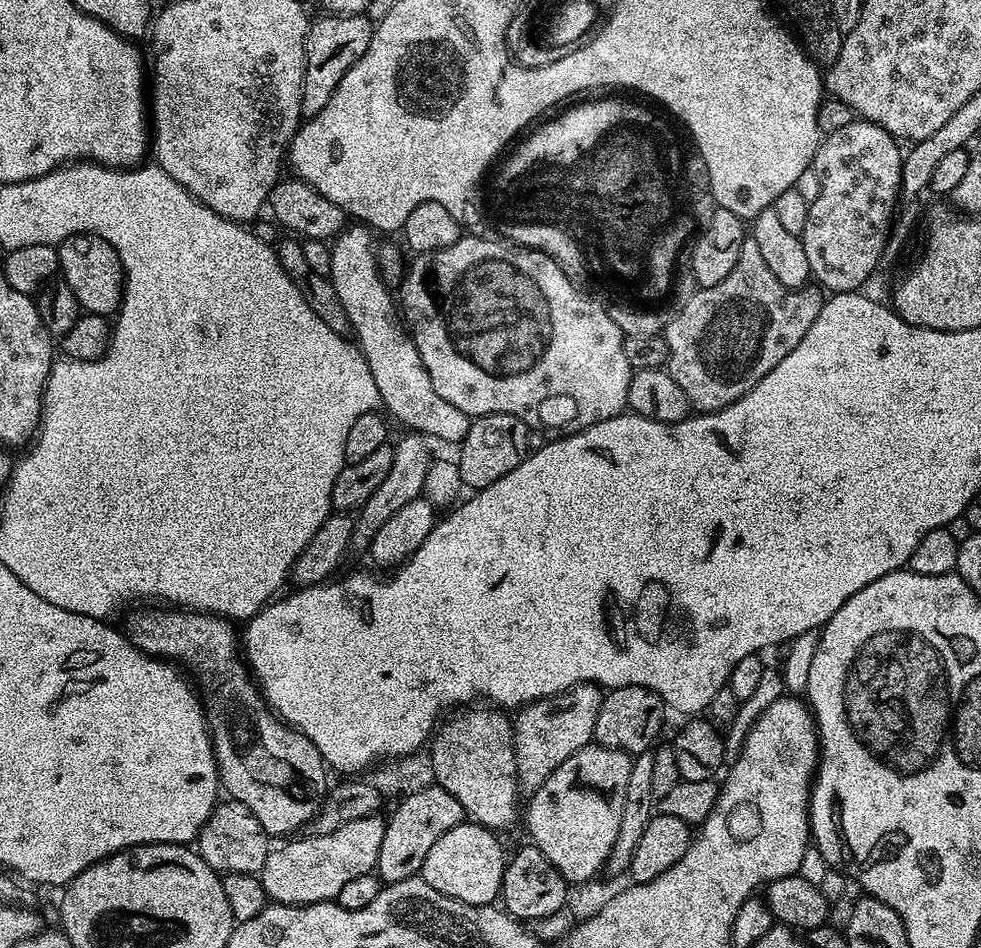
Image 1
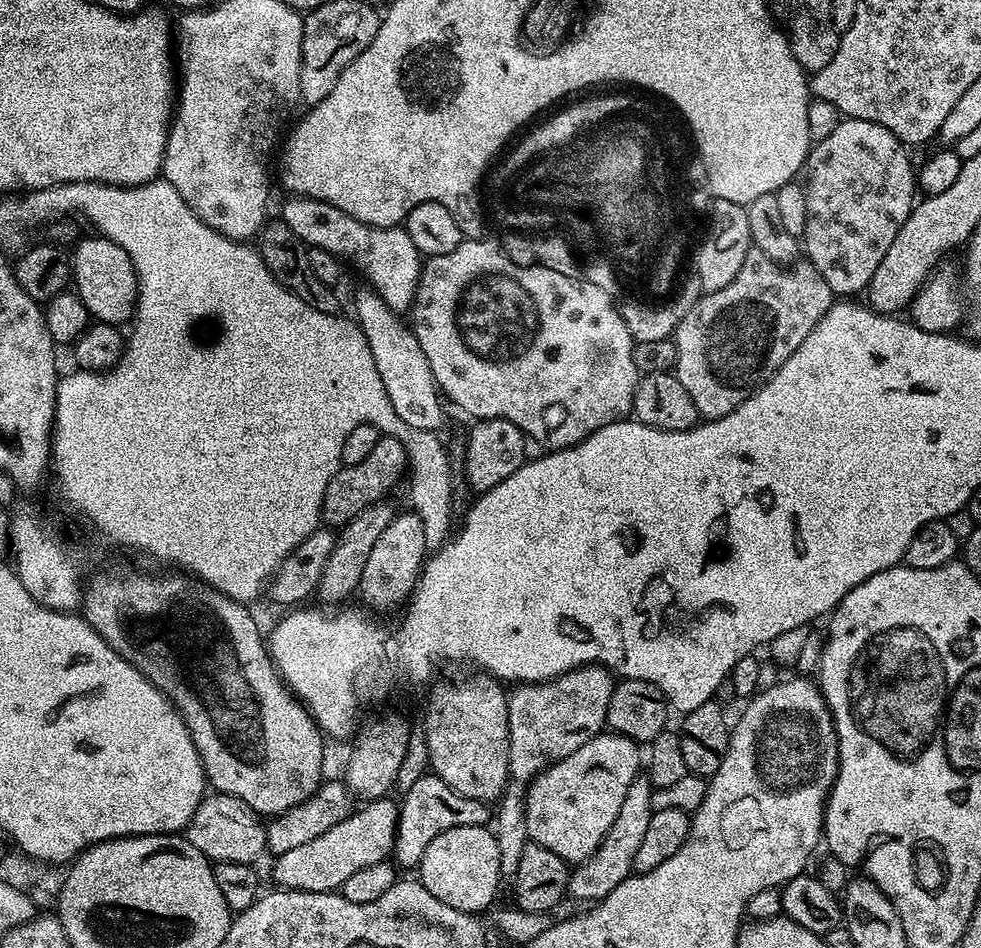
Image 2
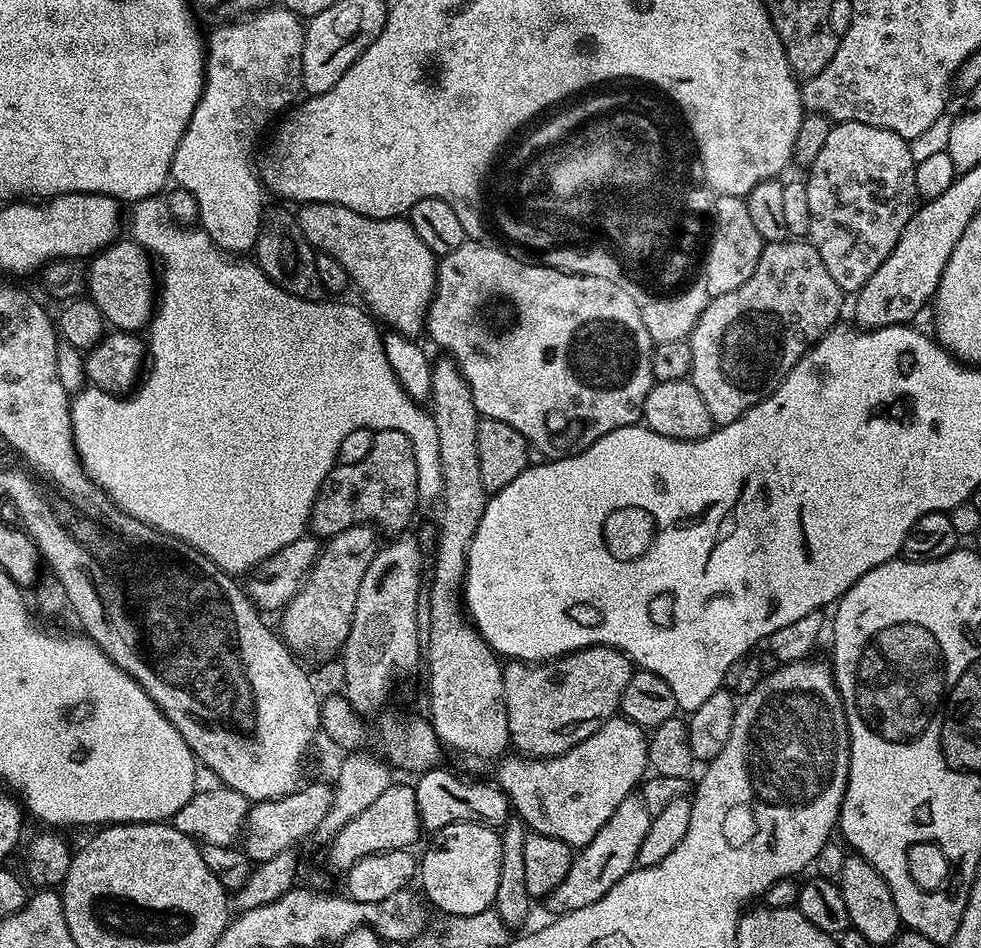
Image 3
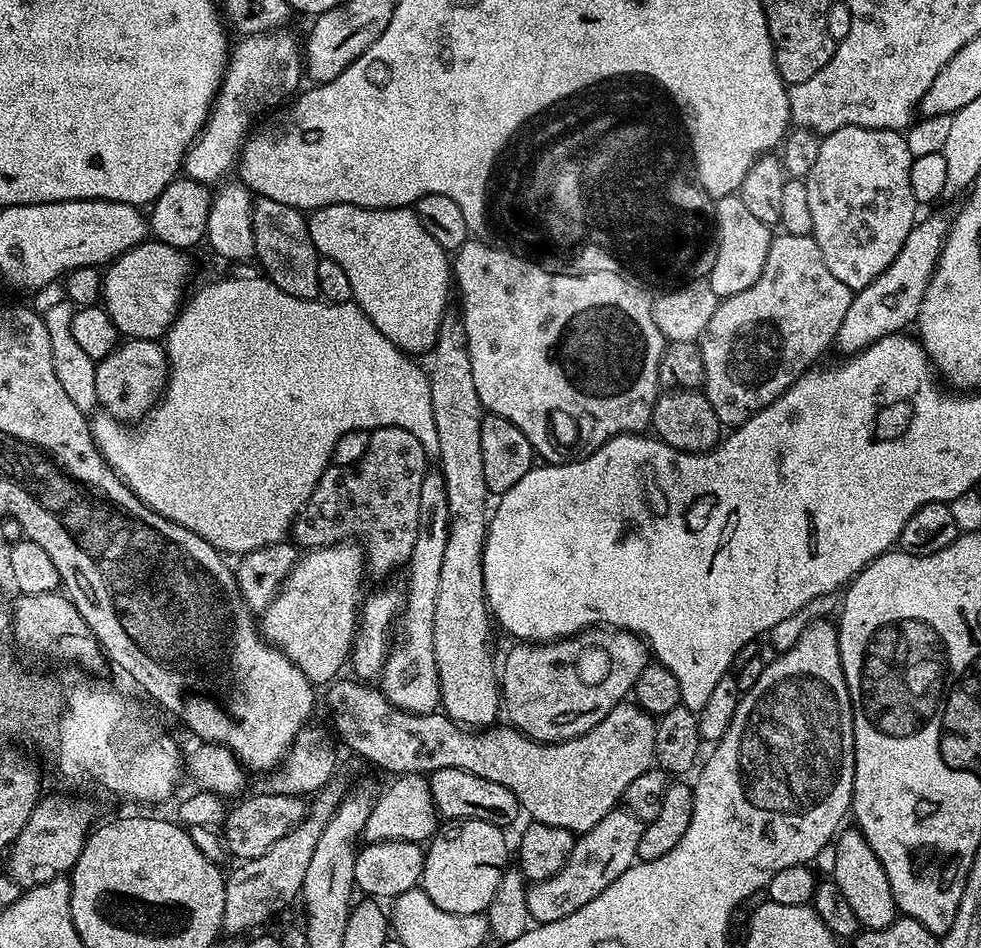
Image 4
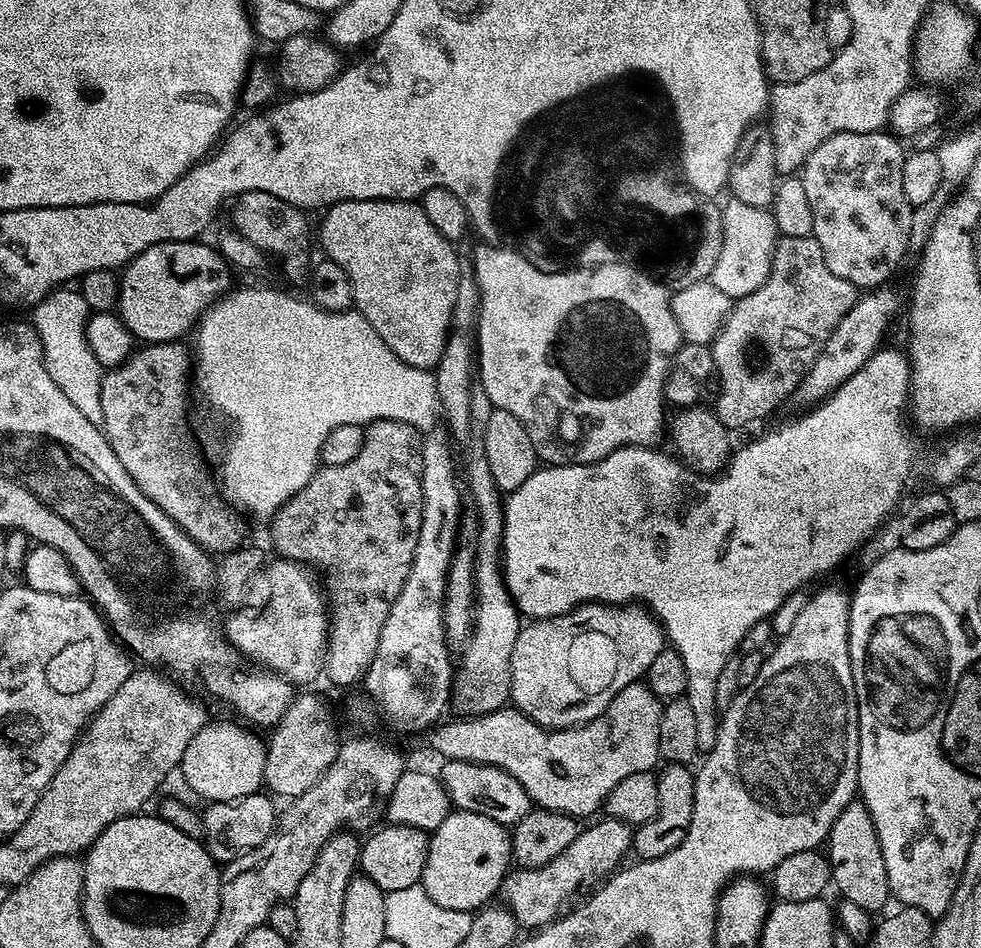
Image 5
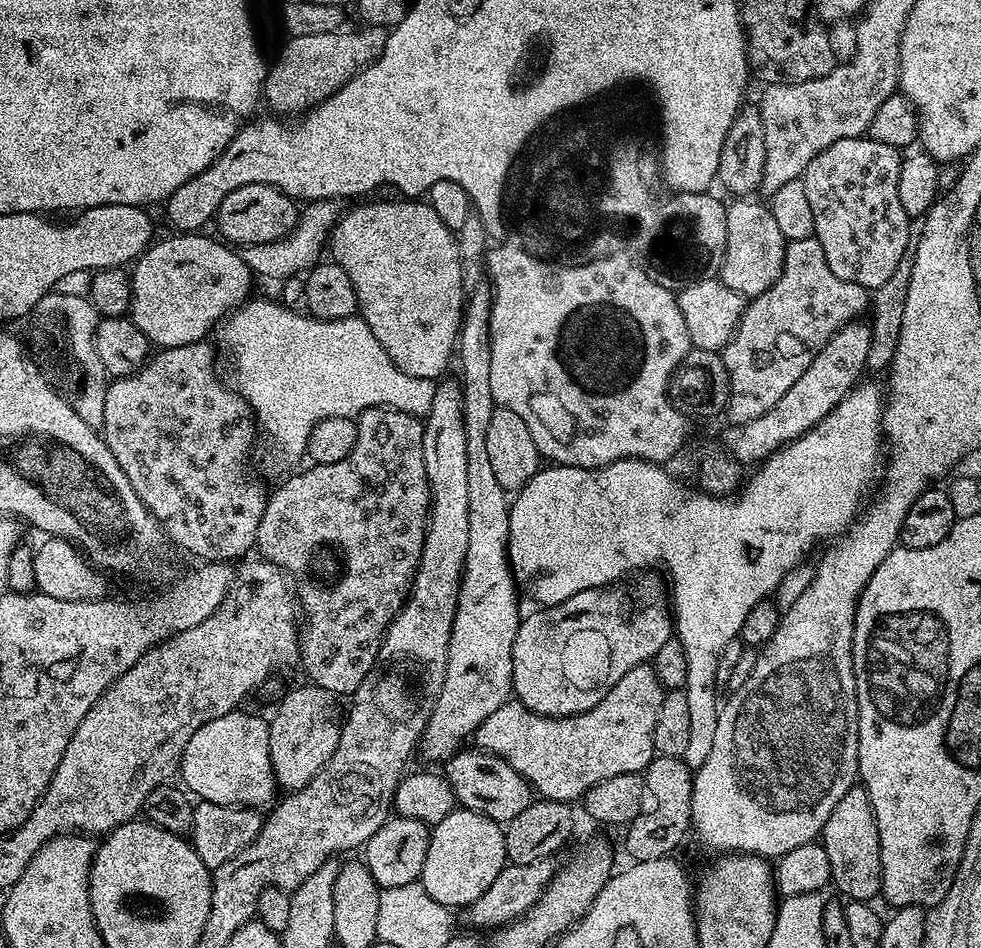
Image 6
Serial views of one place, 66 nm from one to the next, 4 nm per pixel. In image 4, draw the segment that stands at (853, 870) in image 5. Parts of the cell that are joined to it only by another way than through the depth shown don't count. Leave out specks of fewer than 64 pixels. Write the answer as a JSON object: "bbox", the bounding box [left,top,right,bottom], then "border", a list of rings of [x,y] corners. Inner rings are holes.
{"bbox":[831,827,898,929],"border":[[[848,827],[835,837],[834,847],[831,849],[831,852],[833,851],[831,879],[846,898],[847,904],[854,910],[860,925],[865,929],[885,928],[890,926],[898,915],[890,890],[890,878],[886,878],[886,870],[882,870],[882,862],[878,862],[878,854],[870,850],[870,842],[866,842],[859,828]]]}

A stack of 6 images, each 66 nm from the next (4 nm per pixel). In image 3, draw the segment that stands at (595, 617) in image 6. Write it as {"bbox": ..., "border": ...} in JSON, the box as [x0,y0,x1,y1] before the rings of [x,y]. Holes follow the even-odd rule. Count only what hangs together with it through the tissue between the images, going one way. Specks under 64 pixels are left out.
{"bbox":[503,644,634,758],"border":[[[599,644],[538,664],[508,662],[503,669],[511,747],[525,757],[543,758],[560,756],[578,746],[617,715],[620,695],[630,682],[634,665],[617,648]]]}

